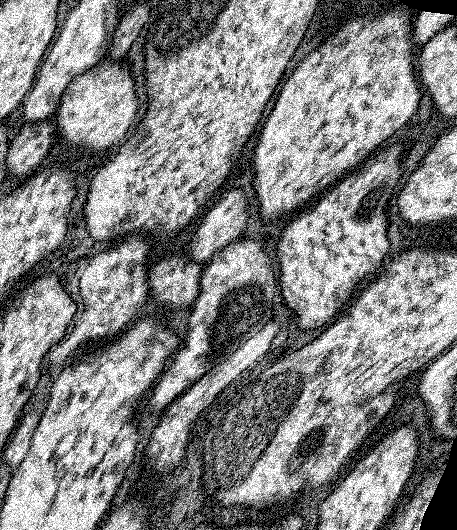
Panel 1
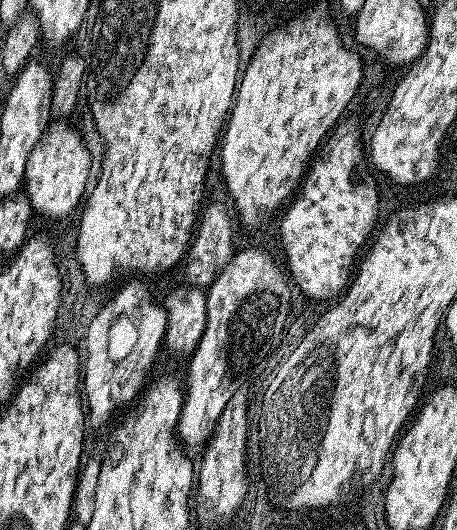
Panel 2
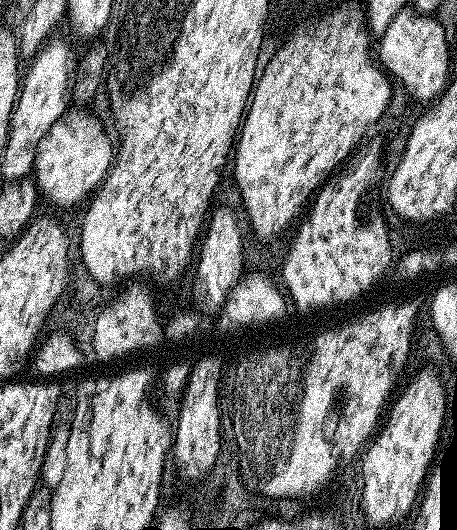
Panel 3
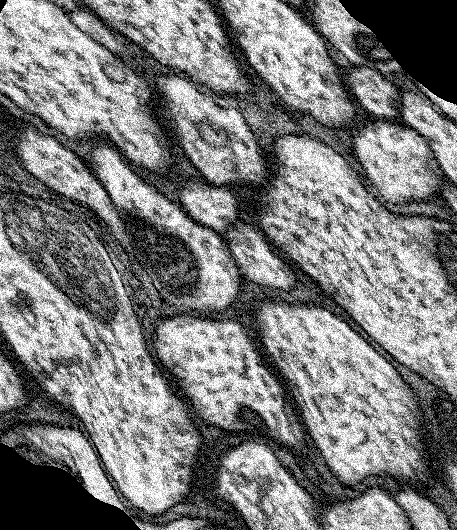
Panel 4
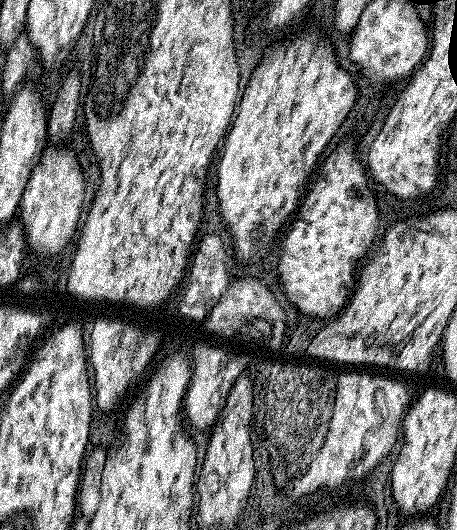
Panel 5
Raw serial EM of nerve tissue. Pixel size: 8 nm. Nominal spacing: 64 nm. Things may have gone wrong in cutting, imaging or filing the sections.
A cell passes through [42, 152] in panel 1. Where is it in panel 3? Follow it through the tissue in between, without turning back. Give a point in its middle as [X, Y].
[16, 206]

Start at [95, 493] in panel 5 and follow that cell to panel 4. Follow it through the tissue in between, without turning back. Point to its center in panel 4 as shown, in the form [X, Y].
[93, 26]

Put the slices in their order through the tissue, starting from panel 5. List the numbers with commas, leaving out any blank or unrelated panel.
5, 2, 4, 3, 1

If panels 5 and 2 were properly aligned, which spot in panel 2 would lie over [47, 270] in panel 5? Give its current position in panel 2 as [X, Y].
[54, 239]

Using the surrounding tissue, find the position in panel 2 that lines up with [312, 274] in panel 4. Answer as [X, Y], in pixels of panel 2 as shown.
[197, 187]

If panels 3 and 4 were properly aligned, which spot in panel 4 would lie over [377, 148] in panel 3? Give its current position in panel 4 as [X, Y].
[300, 451]

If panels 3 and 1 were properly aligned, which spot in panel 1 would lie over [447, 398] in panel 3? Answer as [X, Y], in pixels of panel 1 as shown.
[418, 460]

